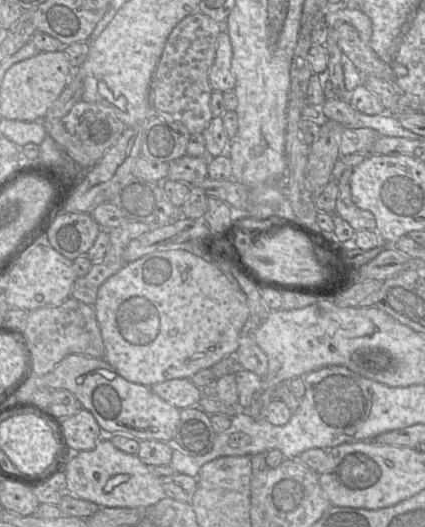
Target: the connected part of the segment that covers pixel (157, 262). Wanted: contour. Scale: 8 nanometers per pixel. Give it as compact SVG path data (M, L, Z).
M189 246L158 250L126 264L99 287L93 308L105 346L104 359L127 381L148 387L172 379L190 378L197 372L211 368L222 358L236 352L242 328L249 319L249 308L245 295L229 281L213 262L201 257L201 254L195 253Z

